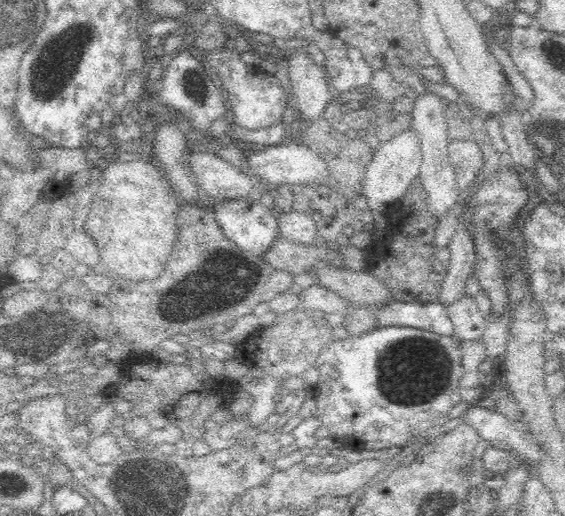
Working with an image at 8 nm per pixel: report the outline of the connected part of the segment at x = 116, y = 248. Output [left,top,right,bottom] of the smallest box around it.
[85,157,187,276]

